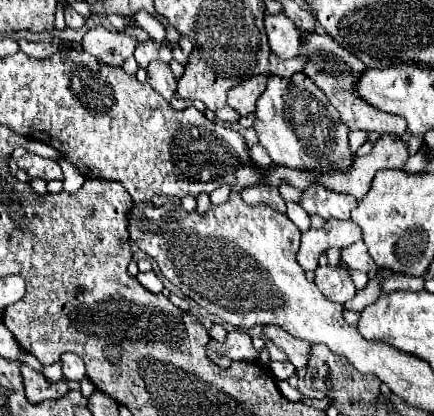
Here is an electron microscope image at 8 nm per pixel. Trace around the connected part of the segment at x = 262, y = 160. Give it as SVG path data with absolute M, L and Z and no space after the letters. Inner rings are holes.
M255 144L251 150L251 158L253 158L253 162L257 164L257 168L261 170L261 172L267 172L269 168L271 168L271 160L269 160L269 154L265 152L265 148L261 148L261 144Z

